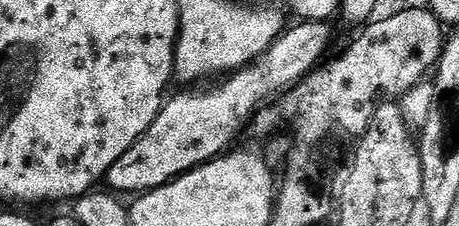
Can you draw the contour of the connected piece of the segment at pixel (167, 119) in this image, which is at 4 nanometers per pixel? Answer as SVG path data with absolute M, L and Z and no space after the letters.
M300 20L295 24L297 26L289 25L272 47L256 59L251 66L237 70L235 74L227 75L223 80L217 81L207 88L193 89L196 90L193 94L180 94L177 98L169 97L161 106L160 114L154 120L154 124L150 124L146 133L110 168L106 179L107 189L120 196L146 194L150 190L157 190L158 187L165 186L167 182L172 182L181 174L193 170L195 166L200 166L203 162L211 162L213 158L219 158L221 154L225 153L231 147L228 145L243 130L249 129L257 110L279 98L281 94L291 90L293 86L297 86L306 75L311 74L325 61L326 55L324 53L332 46L333 23L331 21L306 22Z

